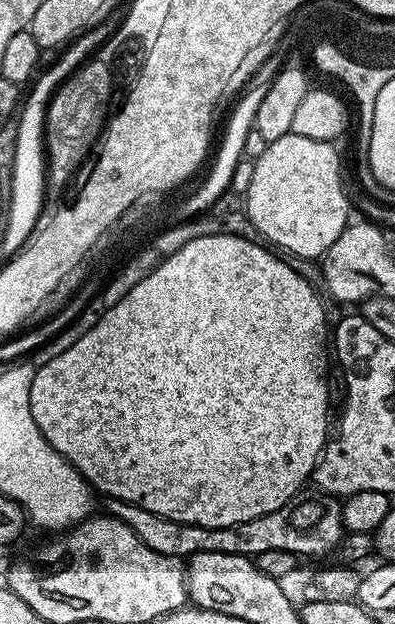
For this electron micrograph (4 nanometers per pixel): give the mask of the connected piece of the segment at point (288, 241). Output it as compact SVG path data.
M288 132L283 138L268 141L262 156L253 160L251 186L243 196L244 211L248 213L260 235L270 245L278 244L273 246L282 253L290 252L285 253L290 257L324 257L325 251L333 245L335 238L339 238L345 225L350 223L349 200L341 185L341 156L333 148L336 147L330 142L315 142L315 138L303 138L299 134Z

